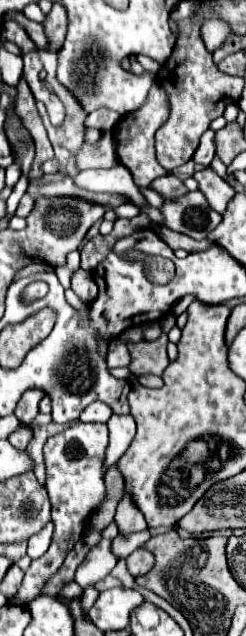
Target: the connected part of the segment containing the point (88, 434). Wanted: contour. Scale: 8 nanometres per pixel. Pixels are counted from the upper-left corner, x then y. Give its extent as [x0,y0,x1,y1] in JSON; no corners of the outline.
[17,422,109,600]

